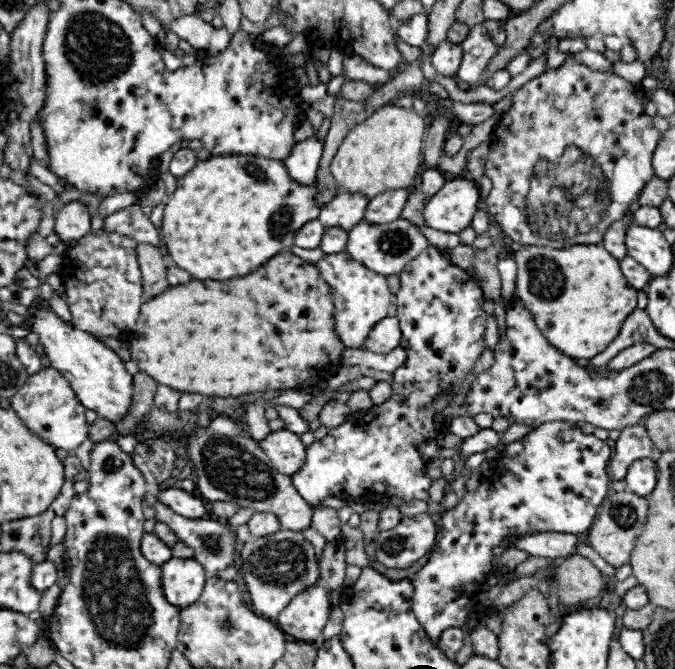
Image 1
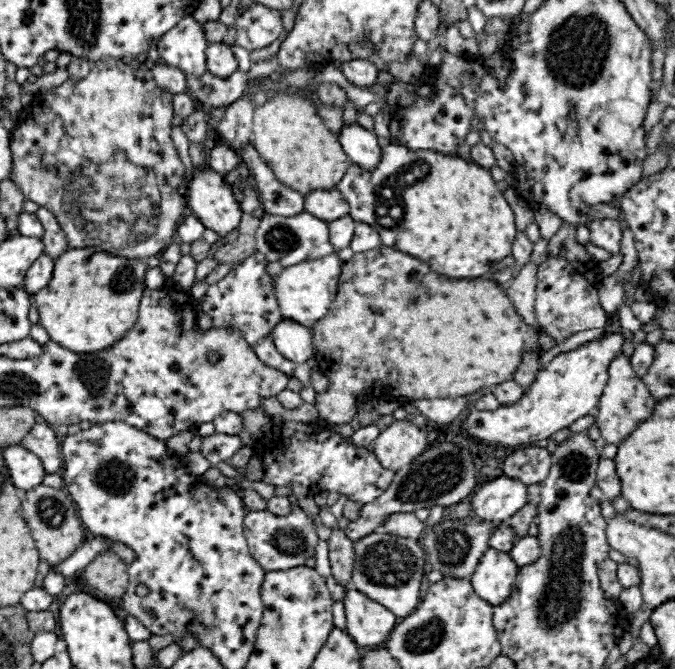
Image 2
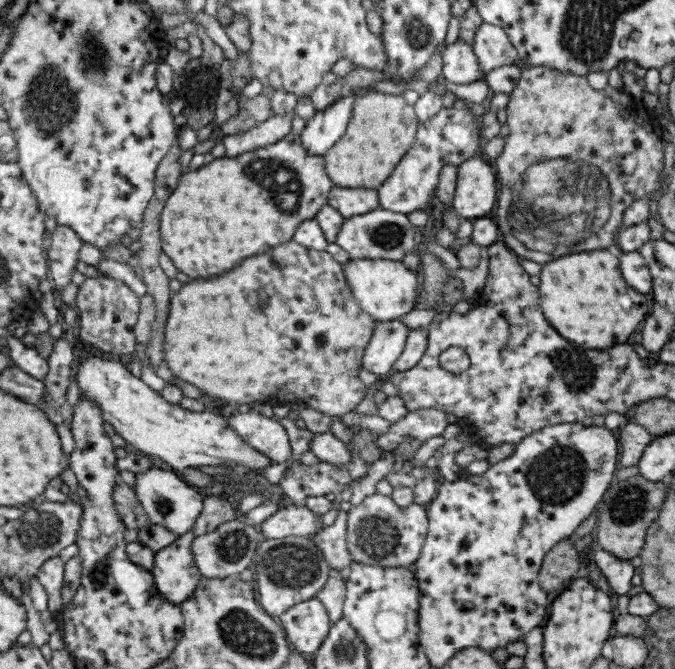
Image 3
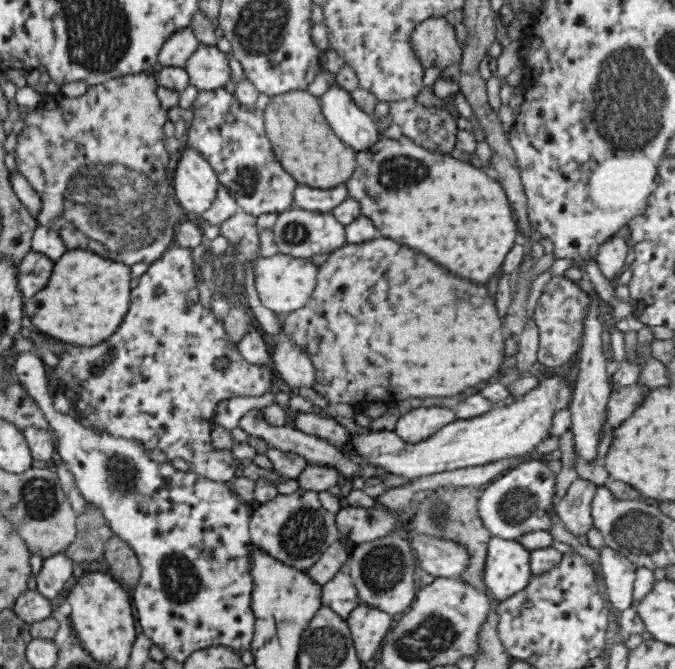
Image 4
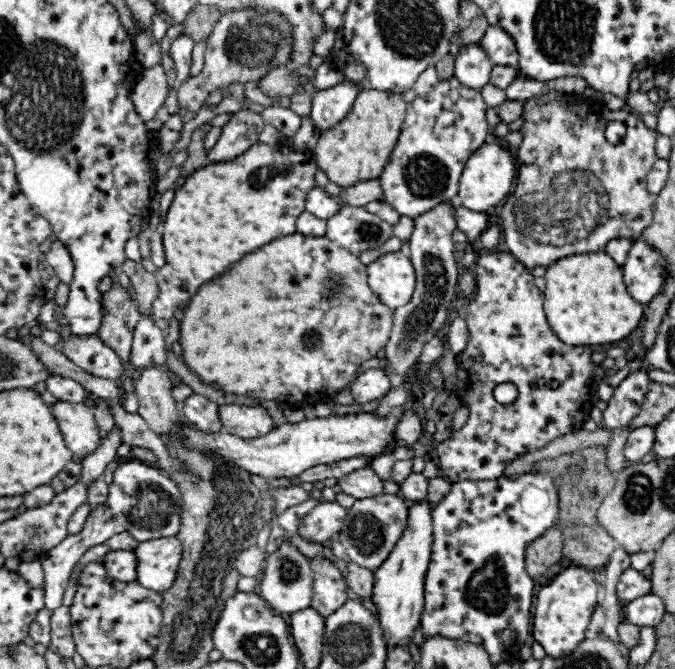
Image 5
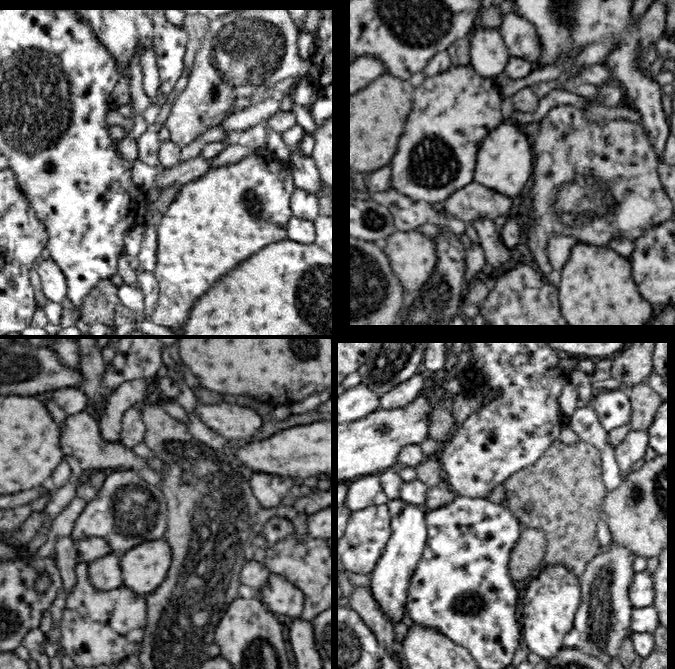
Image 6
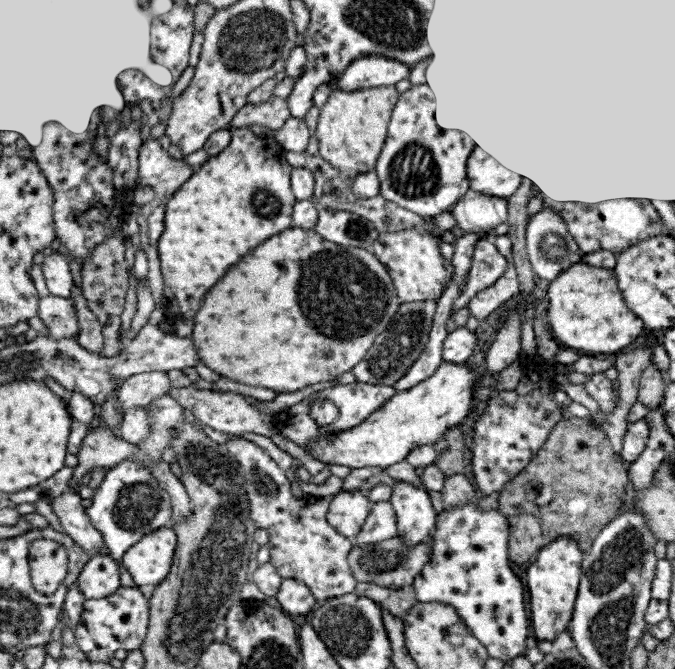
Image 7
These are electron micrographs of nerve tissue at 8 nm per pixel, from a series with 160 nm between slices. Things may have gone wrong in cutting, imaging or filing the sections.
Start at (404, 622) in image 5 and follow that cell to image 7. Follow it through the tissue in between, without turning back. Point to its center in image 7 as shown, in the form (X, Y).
(417, 520)

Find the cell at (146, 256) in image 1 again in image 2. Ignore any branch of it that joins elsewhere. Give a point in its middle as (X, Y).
(520, 292)

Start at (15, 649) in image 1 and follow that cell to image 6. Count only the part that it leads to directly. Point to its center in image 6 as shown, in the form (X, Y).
(0, 583)

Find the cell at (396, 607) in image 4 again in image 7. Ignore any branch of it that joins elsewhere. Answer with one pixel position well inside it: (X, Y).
(295, 598)

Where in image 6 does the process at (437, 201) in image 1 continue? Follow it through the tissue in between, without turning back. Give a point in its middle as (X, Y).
(505, 165)

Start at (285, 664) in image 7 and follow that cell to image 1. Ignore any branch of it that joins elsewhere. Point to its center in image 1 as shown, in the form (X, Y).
(221, 631)

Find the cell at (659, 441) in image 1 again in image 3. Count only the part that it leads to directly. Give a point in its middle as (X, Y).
(659, 416)

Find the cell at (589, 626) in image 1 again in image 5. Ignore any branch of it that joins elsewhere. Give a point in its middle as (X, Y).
(562, 610)

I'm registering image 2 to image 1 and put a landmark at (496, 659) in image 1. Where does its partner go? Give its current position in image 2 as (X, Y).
(178, 659)

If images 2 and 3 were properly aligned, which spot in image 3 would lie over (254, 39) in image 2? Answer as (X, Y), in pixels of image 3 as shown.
(420, 39)

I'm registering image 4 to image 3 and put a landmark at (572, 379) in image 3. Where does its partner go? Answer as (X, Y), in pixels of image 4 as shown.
(102, 379)

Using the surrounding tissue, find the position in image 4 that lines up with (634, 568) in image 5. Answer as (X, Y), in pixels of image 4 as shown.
(40, 568)

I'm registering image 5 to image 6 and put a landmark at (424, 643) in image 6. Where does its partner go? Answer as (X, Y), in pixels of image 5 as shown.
(433, 635)

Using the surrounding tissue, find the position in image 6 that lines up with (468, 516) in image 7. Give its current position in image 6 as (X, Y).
(459, 524)

